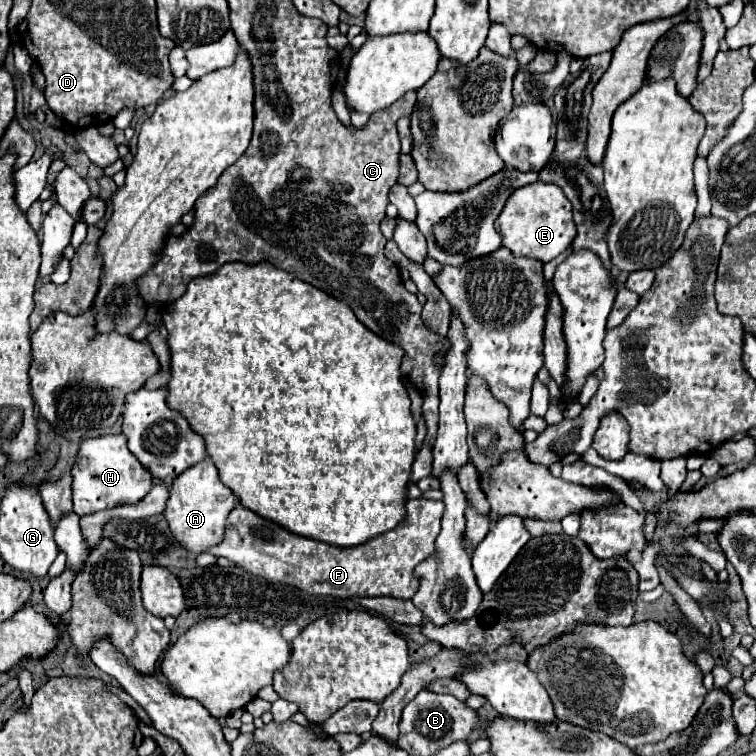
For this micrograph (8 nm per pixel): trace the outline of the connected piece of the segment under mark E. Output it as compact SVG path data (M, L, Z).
M533 182L511 194L503 212L497 220L497 230L503 238L503 246L509 248L515 256L535 258L539 262L549 262L561 252L565 252L575 238L573 224L573 206L563 194L563 190L555 184Z

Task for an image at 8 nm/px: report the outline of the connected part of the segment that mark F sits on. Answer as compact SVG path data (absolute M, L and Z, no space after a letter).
M407 500L407 518L393 528L391 532L385 532L383 536L371 538L363 546L355 548L337 548L331 544L323 544L311 538L303 538L297 534L287 532L285 528L277 526L271 520L261 518L259 514L247 510L245 506L237 504L231 514L227 516L227 526L225 526L225 538L221 544L215 544L207 548L207 552L215 556L229 558L249 574L261 576L267 582L273 584L289 584L295 586L307 594L323 594L323 596L337 596L337 598L361 598L361 596L391 596L391 598L401 598L409 600L417 588L419 588L419 578L413 574L415 566L421 564L425 558L435 554L435 538L439 536L441 530L441 514L443 514L443 502L435 500Z

